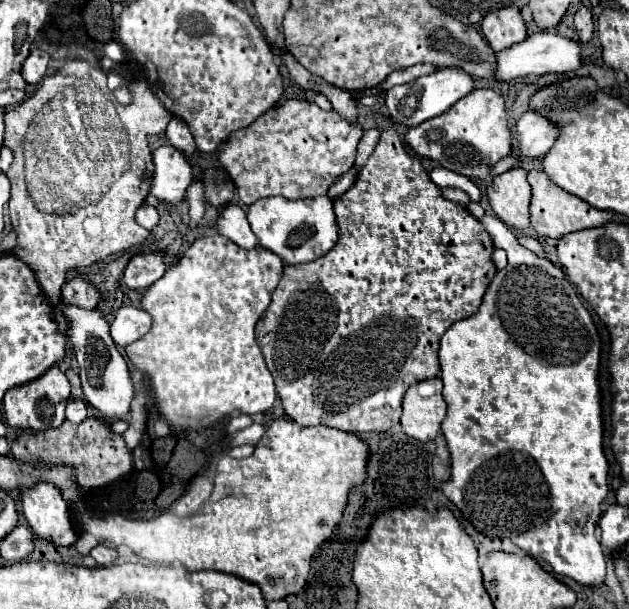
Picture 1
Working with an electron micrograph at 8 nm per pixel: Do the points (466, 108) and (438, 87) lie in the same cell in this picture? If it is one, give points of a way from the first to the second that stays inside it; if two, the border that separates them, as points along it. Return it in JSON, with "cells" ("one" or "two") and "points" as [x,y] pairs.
{"cells":"two","points":[[407,129],[418,127],[422,122],[427,122],[432,118],[440,116],[440,114],[445,114],[458,100],[466,97],[475,89]]}

